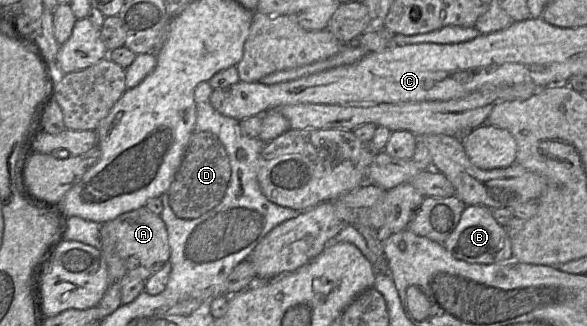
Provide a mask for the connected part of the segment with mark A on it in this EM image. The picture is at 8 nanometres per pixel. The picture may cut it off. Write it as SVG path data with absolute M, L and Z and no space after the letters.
M146 206L123 213L113 220L100 224L101 242L109 238L122 258L128 271L134 270L147 280L157 272L170 258L168 233L160 215L156 215Z

